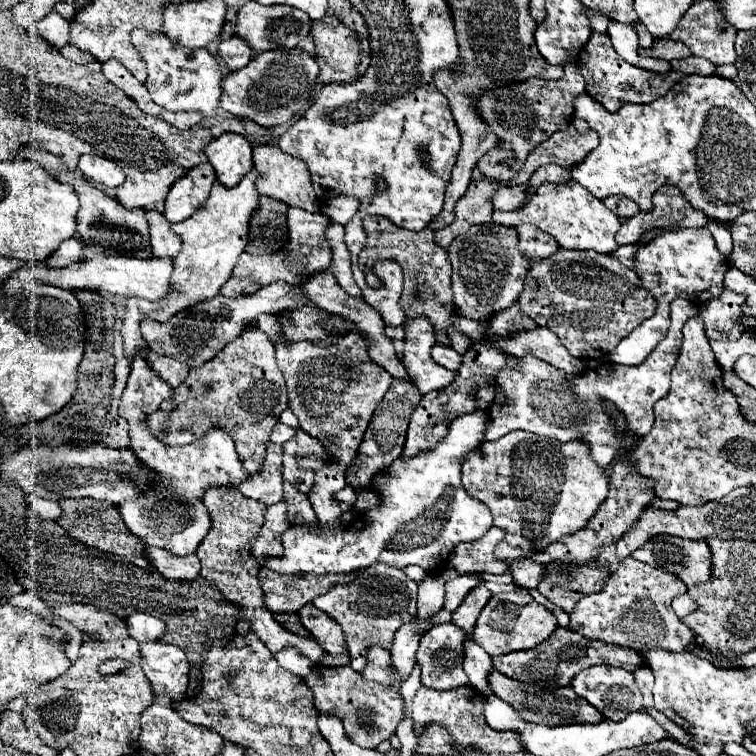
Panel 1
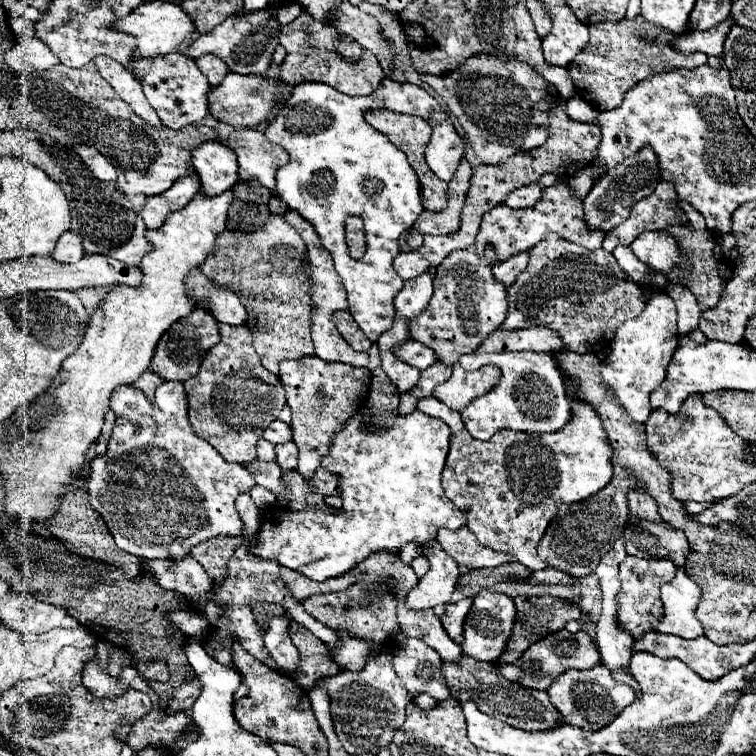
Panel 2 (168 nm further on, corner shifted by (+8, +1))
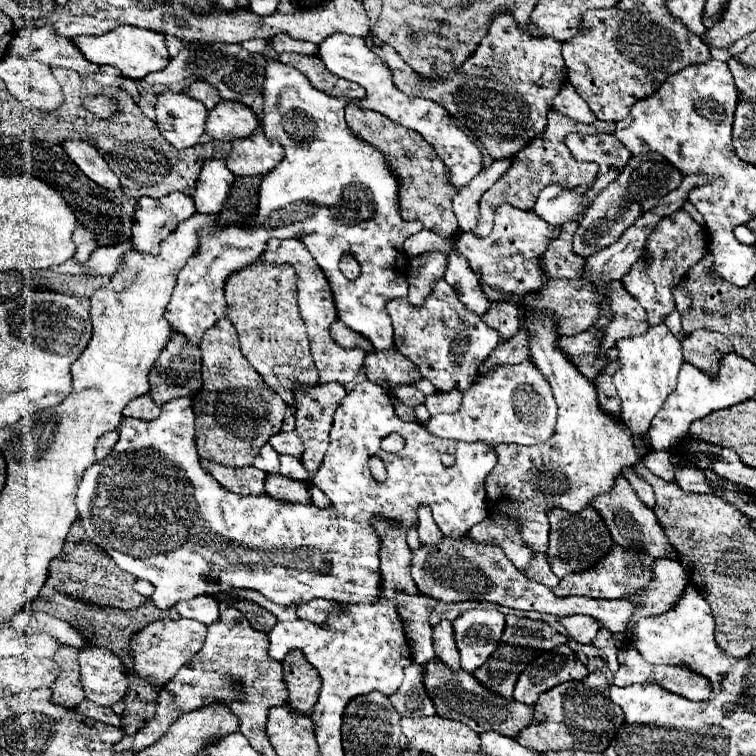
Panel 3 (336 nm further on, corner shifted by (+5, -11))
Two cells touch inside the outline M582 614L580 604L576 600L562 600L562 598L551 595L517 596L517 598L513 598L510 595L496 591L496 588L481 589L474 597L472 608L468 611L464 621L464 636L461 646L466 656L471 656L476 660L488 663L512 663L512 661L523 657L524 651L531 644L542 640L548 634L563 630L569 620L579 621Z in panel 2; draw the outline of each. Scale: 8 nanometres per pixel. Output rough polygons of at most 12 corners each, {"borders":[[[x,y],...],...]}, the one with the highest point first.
{"borders":[[[481,589],[464,621],[466,656],[498,663],[516,625],[513,597]],[[517,596],[516,625],[498,663],[583,614],[576,600]]]}

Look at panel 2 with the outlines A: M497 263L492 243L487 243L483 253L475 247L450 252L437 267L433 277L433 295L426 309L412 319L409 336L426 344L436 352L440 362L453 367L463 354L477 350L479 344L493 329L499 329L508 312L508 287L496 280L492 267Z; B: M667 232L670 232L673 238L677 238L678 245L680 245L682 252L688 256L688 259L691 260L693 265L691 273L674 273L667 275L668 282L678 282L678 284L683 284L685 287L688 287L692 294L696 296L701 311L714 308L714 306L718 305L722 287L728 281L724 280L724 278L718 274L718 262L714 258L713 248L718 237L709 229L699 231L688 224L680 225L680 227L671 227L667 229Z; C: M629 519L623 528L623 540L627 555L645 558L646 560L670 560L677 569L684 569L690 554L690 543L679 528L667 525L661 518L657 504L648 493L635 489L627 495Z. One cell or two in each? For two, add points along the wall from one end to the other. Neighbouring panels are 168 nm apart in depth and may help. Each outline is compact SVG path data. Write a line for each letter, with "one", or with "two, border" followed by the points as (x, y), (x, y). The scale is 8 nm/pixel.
A: one
B: one
C: two, border (628, 522), (636, 522), (639, 519), (645, 518), (650, 522), (665, 523)

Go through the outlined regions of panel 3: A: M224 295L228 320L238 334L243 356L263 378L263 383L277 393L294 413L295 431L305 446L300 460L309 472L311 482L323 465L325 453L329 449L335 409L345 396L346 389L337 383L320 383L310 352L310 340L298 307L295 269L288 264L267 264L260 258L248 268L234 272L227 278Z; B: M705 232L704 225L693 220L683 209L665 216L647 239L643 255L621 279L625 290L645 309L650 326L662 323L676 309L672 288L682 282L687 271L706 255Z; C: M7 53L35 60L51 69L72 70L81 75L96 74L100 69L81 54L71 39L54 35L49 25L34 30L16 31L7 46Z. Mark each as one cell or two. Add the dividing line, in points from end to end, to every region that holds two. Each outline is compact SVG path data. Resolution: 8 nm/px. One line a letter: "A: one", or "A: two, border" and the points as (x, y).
A: two, border (320, 383), (314, 386), (301, 387), (296, 392), (297, 407), (294, 413)
B: one
C: one

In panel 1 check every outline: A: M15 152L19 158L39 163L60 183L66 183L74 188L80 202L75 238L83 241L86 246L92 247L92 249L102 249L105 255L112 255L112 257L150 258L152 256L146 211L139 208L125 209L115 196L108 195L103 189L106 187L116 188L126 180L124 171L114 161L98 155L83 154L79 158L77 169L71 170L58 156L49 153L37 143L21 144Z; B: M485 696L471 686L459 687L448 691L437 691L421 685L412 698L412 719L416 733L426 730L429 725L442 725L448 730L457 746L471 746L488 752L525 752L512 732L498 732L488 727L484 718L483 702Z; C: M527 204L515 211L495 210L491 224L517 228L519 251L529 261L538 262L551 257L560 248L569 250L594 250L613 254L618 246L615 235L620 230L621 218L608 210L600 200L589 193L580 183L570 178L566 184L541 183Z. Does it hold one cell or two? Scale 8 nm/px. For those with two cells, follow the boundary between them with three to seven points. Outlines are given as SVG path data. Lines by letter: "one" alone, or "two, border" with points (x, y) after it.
A: two, border (77, 169), (90, 179), (102, 188)
B: one
C: two, border (516, 227), (523, 223), (532, 224), (547, 232), (560, 247)

